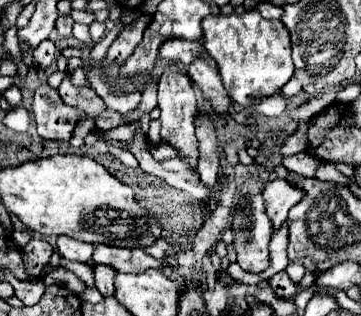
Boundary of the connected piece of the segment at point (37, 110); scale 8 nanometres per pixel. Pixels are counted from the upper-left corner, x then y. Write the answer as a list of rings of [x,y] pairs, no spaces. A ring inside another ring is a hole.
[[[37,87],[33,99],[33,123],[37,135],[51,141],[69,141],[79,115],[75,107],[69,107],[59,97],[57,89]]]

